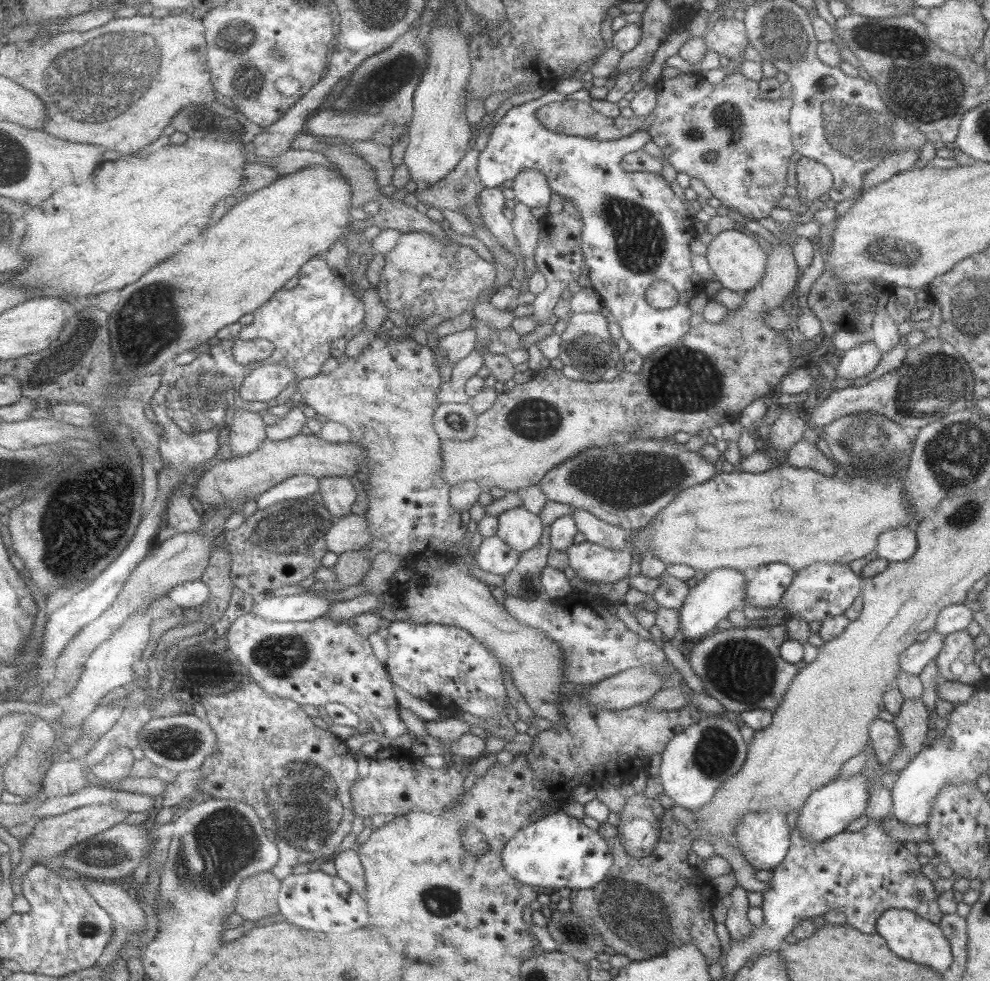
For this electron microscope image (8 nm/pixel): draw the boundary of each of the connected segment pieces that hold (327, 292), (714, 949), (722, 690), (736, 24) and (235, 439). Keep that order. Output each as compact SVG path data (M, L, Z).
M319 255L306 263L299 276L297 287L278 291L269 303L254 313L254 322L243 326L239 338L265 338L276 343L274 357L264 364L282 364L297 372L302 381L322 375L324 364L334 357L332 342L344 338L352 328L367 322L367 306L344 278L332 272L324 256Z
M671 808L664 809L658 822L659 842L652 855L643 858L627 854L617 827L600 823L598 832L605 836L613 852L613 868L596 887L573 890L573 910L592 924L606 945L632 961L648 960L666 950L681 948L682 944L694 944L709 965L715 964L722 956L720 940L714 931L716 921L711 914L718 894L710 886L711 880L704 874L699 876L688 863L692 842L699 835L687 828L682 819L678 820Z
M785 624L722 629L691 645L688 661L702 680L705 692L718 699L734 717L742 710L768 709L774 712L794 676L807 665L803 660L790 664L780 657L780 646L786 640L789 639Z
M730 13L713 25L703 39L708 50L716 51L720 57L735 60L739 65L744 60L744 50L749 43L745 23Z
M234 410L227 424L230 427L229 444L236 457L243 457L260 450L269 440L264 413Z

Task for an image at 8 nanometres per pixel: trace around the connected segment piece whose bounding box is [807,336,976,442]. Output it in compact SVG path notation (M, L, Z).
M929 336L928 341L907 350L907 356L900 368L870 381L866 386L852 385L835 390L807 416L808 425L820 431L821 427L834 423L840 416L874 412L875 415L886 416L888 420L900 424L914 442L924 426L947 414L965 410L970 402L974 403L974 384L973 371L963 357L958 355L954 345L940 336Z

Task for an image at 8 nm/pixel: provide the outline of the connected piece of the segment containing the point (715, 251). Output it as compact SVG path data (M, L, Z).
M738 228L723 230L718 233L709 243L706 256L718 282L724 288L739 293L741 291L747 292L756 287L764 277L768 264L767 254L762 250L758 241Z

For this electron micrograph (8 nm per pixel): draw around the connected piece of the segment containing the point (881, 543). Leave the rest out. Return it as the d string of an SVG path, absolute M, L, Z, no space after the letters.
M913 526L886 529L878 537L878 556L891 563L908 560L916 552L916 548L918 548L918 541Z

